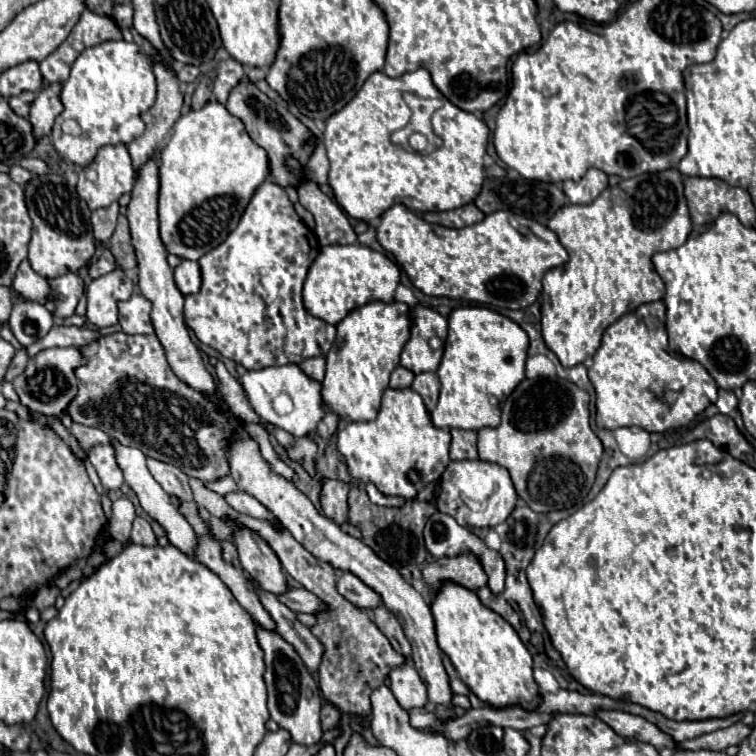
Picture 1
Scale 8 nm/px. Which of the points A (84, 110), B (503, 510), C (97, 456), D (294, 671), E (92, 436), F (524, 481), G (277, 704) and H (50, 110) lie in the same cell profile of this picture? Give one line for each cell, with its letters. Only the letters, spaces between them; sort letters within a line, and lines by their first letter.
A
B
C
D G
E
F
H

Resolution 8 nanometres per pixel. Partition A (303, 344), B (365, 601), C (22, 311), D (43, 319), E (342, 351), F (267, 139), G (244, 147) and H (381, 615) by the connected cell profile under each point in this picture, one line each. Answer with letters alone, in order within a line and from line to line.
A
B
C D
E
F
G
H

